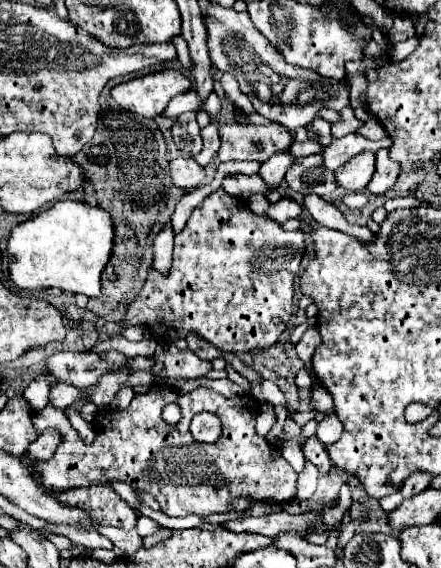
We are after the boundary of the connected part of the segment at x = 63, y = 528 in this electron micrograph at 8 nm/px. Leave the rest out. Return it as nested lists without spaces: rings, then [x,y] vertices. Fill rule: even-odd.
[[[47,523],[47,529],[53,531],[53,533],[59,533],[59,535],[65,535],[67,539],[71,539],[75,545],[81,545],[81,547],[87,547],[87,549],[95,549],[95,547],[103,547],[103,549],[113,549],[113,543],[99,535],[97,531],[85,531],[85,529],[77,529],[77,527],[71,527],[71,525],[53,525],[53,523]]]

